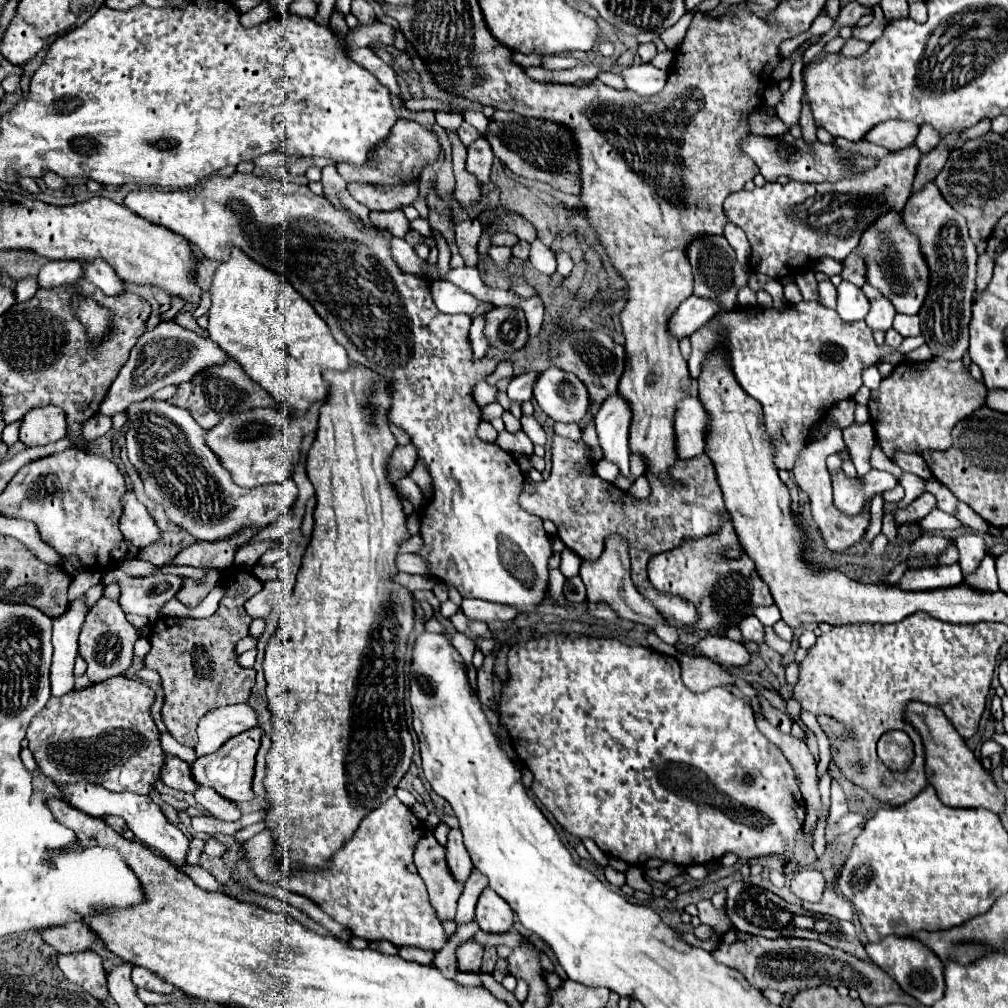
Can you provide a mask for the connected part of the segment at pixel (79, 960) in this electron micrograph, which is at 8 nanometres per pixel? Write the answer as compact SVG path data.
M82 952L82 956L58 954L58 966L70 982L88 990L98 1002L106 1002L106 970L102 966L102 958L96 952Z

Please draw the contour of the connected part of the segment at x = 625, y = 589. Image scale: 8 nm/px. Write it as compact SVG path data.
M610 536L610 540L606 540L606 548L598 560L594 560L594 562L584 560L582 562L580 578L586 584L588 602L606 602L620 618L652 626L652 630L656 630L660 640L664 640L670 646L676 646L678 630L672 624L666 624L662 620L662 616L658 616L656 608L648 600L644 600L640 596L640 592L636 592L636 586L630 580L630 558L628 558L626 540L622 540L620 536Z

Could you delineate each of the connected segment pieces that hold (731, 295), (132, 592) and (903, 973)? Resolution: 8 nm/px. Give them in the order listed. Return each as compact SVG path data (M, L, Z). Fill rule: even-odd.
M724 236L698 238L694 244L690 244L688 256L690 256L692 272L694 272L694 294L718 300L718 304L722 304L722 310L738 308L736 292L740 286L744 286L748 282L748 272L738 266L736 252L728 244L728 240Z
M114 568L102 576L104 584L116 582L122 590L120 606L126 614L140 614L146 616L150 622L156 622L160 616L162 606L172 600L178 590L184 586L182 576L172 574L158 574L148 578L134 578L124 574L122 570Z
M888 936L882 938L876 944L866 944L866 952L870 956L870 960L880 966L892 980L898 982L898 986L914 996L920 1004L924 1006L932 1006L936 1000L940 1000L944 996L944 964L942 960L930 950L926 948L926 944L922 944L918 938L900 938L900 936Z

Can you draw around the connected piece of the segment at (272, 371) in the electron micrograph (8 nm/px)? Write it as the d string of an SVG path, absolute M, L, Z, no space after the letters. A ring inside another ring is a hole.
M232 248L230 258L216 268L210 286L210 300L210 338L220 344L254 382L258 382L266 392L270 392L282 404L280 410L286 412L286 416L290 418L292 410L306 412L312 402L326 400L328 384L322 380L324 370L344 370L350 366L344 346L334 340L328 324L314 312L310 302L304 300L302 294L296 292L288 282L284 282L276 272L264 268L256 260L250 260L238 248Z

